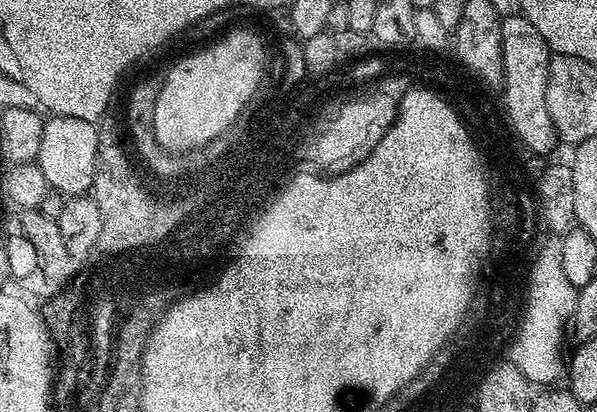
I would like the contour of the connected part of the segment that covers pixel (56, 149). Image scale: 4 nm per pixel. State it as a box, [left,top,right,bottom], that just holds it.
[34,116,98,198]

